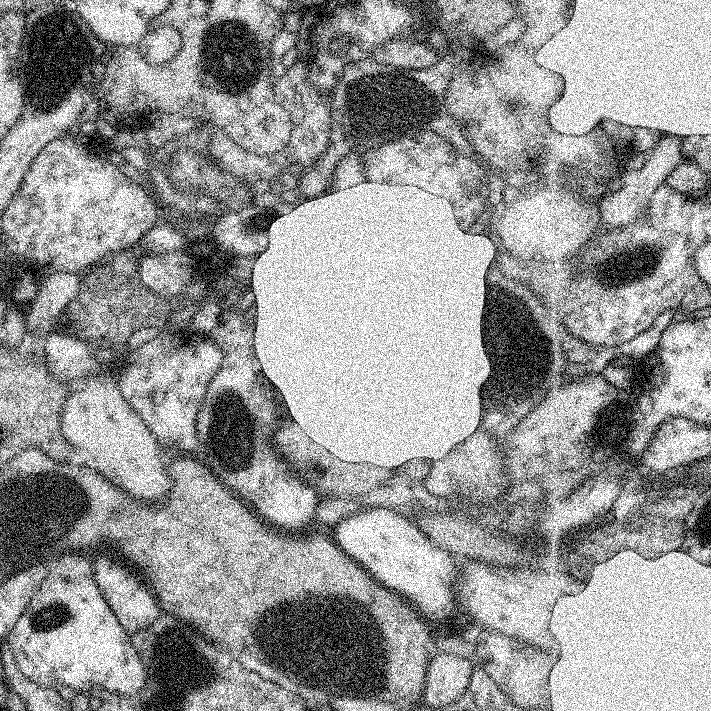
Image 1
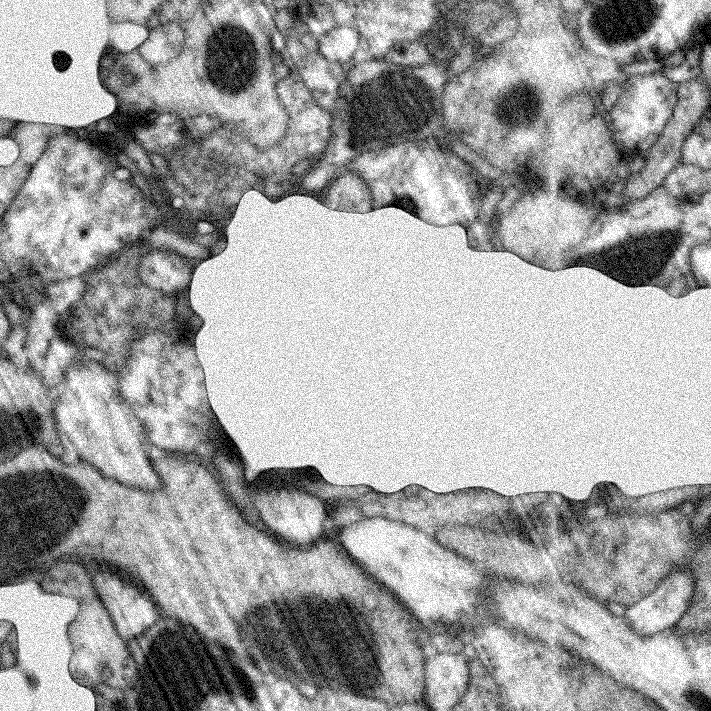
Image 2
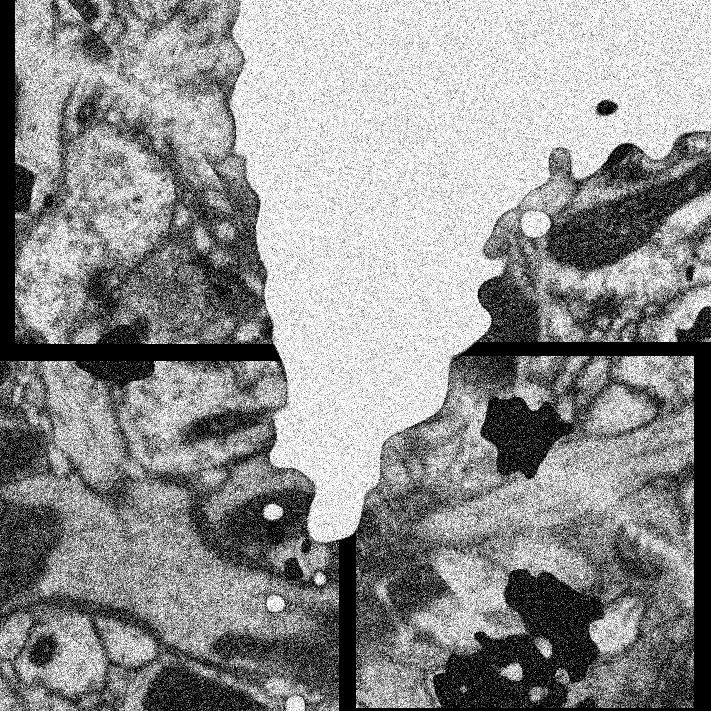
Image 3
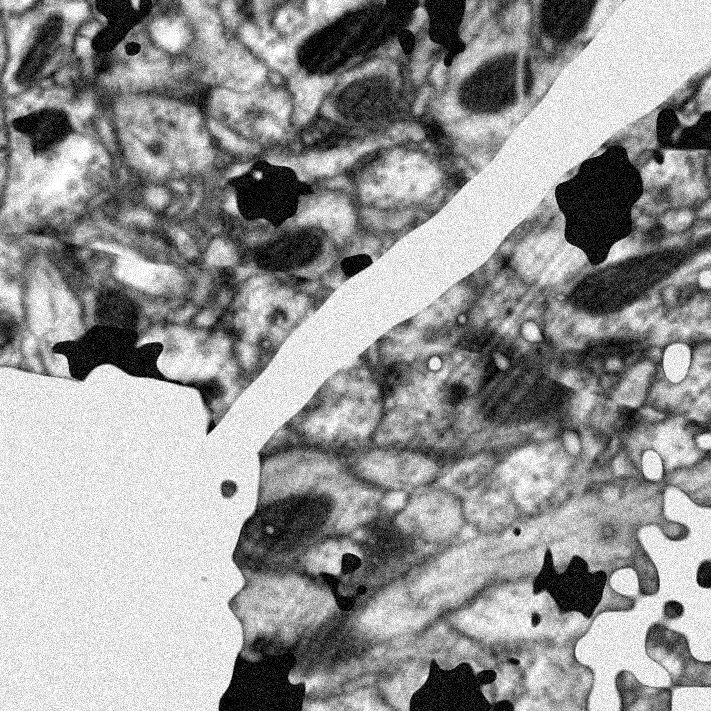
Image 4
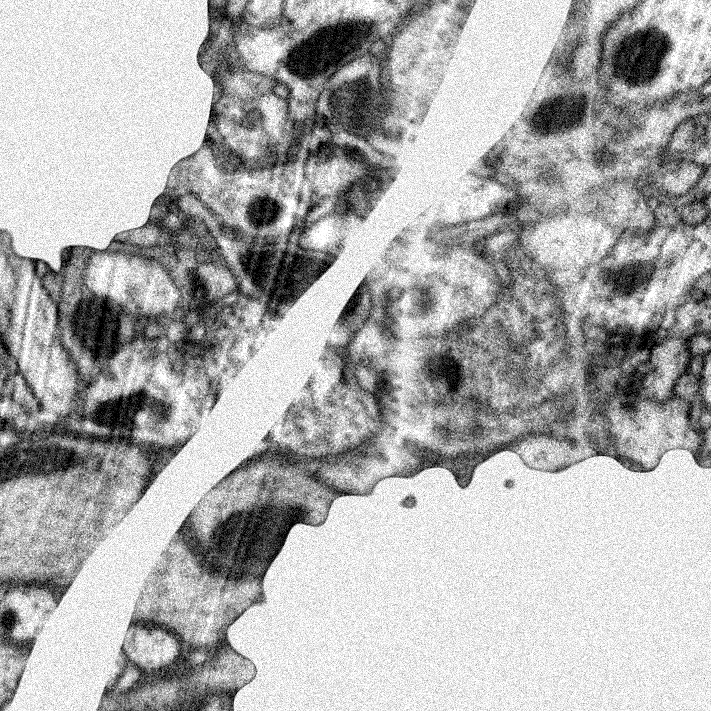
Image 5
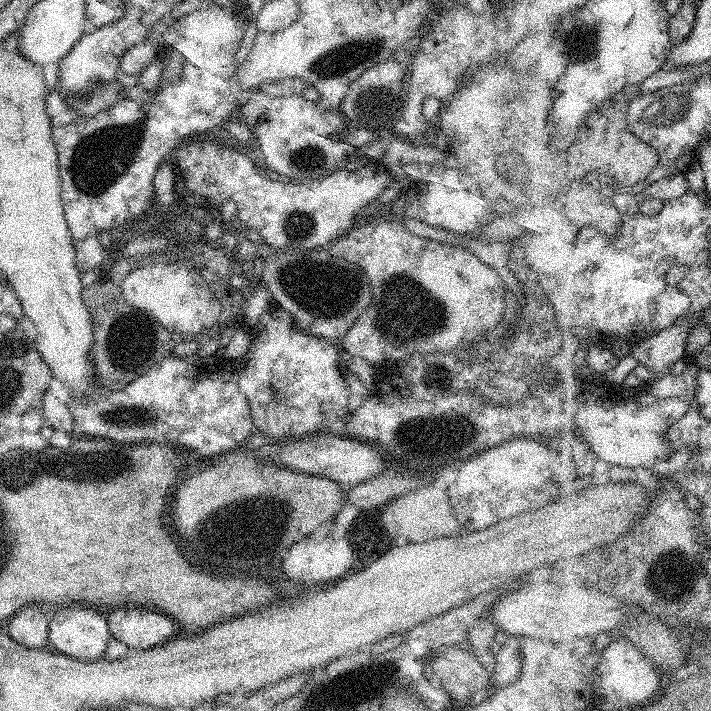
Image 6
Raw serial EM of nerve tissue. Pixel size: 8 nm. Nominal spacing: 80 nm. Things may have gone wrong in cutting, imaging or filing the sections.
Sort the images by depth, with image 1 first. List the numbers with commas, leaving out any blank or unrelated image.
1, 2, 3, 4, 5, 6

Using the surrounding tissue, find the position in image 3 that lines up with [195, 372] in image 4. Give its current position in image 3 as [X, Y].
[196, 408]

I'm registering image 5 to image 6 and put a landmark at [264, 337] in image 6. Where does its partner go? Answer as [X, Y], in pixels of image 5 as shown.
[226, 326]

